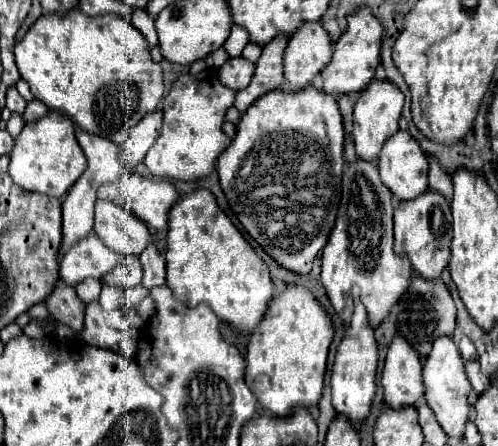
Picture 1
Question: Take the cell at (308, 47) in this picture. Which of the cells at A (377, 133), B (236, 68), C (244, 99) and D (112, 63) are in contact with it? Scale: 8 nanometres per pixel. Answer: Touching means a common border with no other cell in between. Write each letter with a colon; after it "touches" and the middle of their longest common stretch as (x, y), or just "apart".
A: apart
B: apart
C: touches (282, 63)
D: apart

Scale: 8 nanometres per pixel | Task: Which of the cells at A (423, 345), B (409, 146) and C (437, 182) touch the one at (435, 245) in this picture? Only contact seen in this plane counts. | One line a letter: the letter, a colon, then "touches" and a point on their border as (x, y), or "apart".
A: touches (426, 278)
B: touches (411, 198)
C: touches (439, 192)

